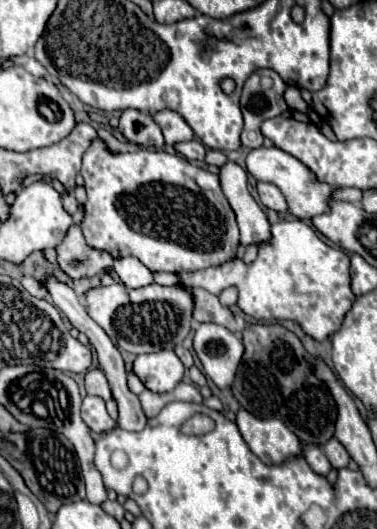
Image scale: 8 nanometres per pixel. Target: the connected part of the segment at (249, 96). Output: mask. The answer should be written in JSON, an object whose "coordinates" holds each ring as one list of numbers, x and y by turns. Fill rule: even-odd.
{"coordinates":[[269,68,257,70,251,74,251,78,243,86,241,94,241,110,245,118,245,128,241,132,241,144,247,148,259,148,263,146,263,134,259,130,261,122,273,116,279,116,287,110,287,104,283,100,287,84,281,80,281,76],[269,76,273,80,271,88,261,88,261,78]]}

